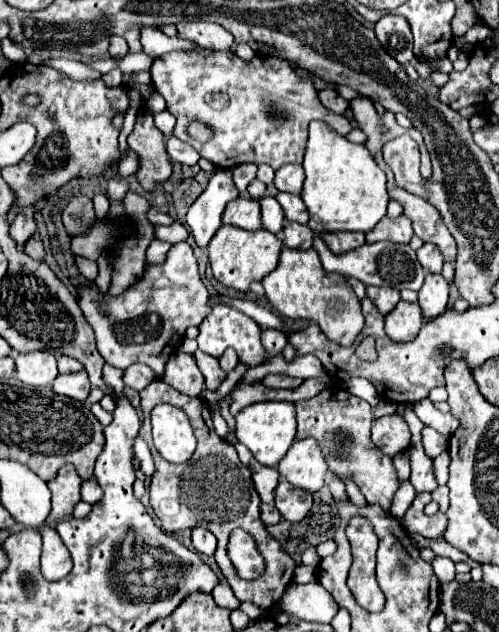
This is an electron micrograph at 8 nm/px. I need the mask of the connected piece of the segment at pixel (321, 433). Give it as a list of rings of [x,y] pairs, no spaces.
[[[323,389],[319,397],[297,401],[297,439],[313,437],[317,439],[329,471],[337,475],[343,483],[355,481],[355,485],[365,495],[367,503],[381,505],[389,509],[393,503],[393,495],[399,487],[399,479],[393,467],[391,457],[385,457],[381,449],[377,449],[371,441],[371,423],[373,423],[373,409],[367,401],[349,395],[347,391],[339,389]]]

